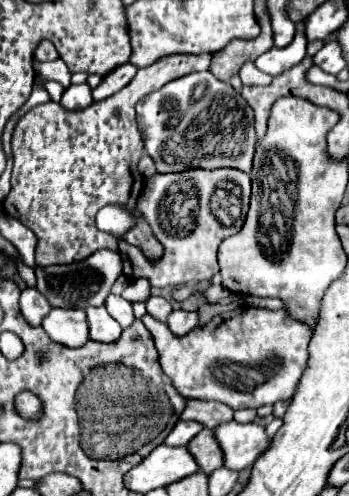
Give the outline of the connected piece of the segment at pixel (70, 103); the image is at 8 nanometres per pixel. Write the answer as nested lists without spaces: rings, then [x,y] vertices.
[[[80,83],[80,85],[70,85],[64,95],[62,95],[62,101],[60,105],[64,109],[84,109],[92,103],[92,89],[88,83]]]

